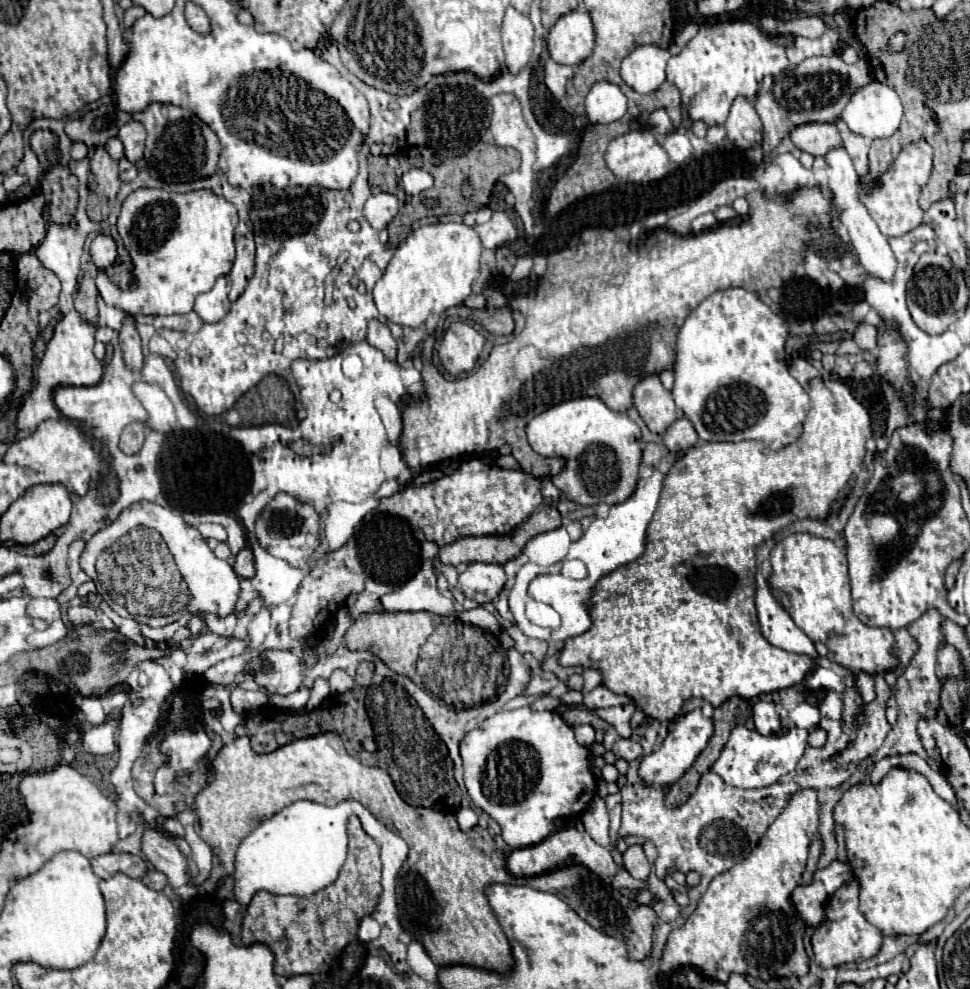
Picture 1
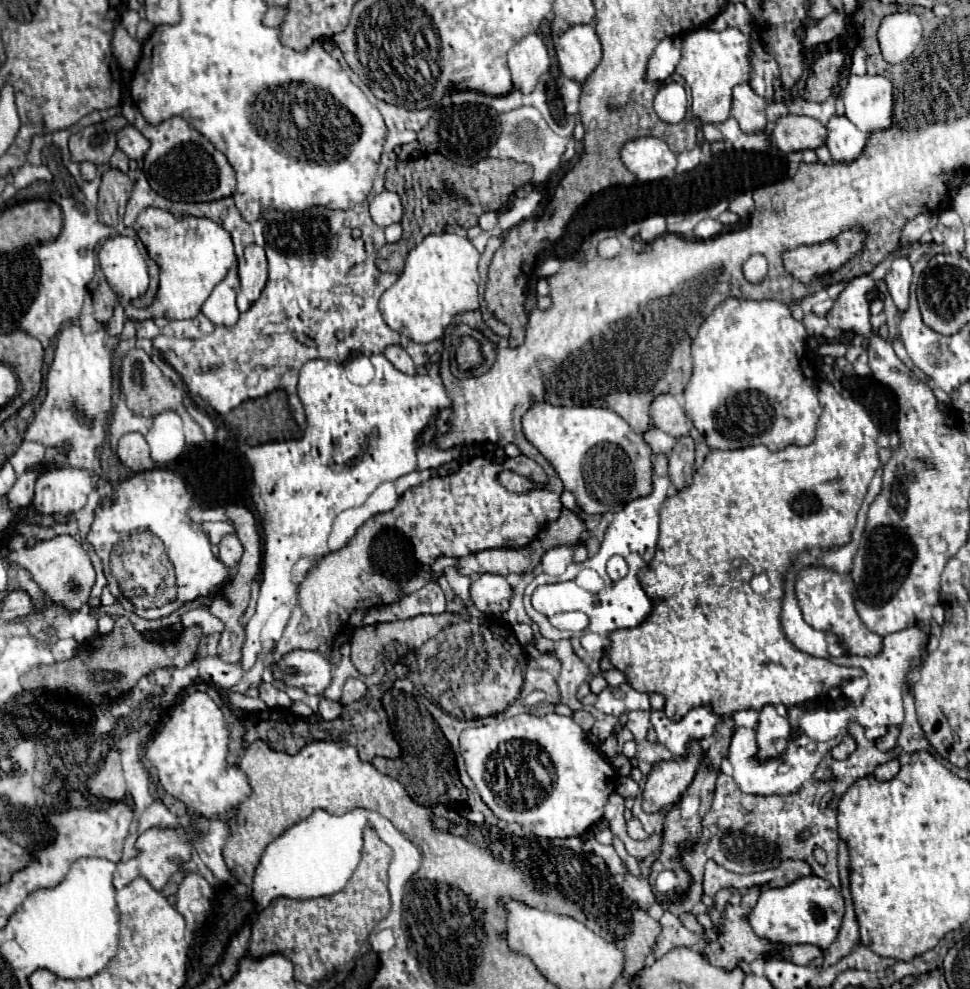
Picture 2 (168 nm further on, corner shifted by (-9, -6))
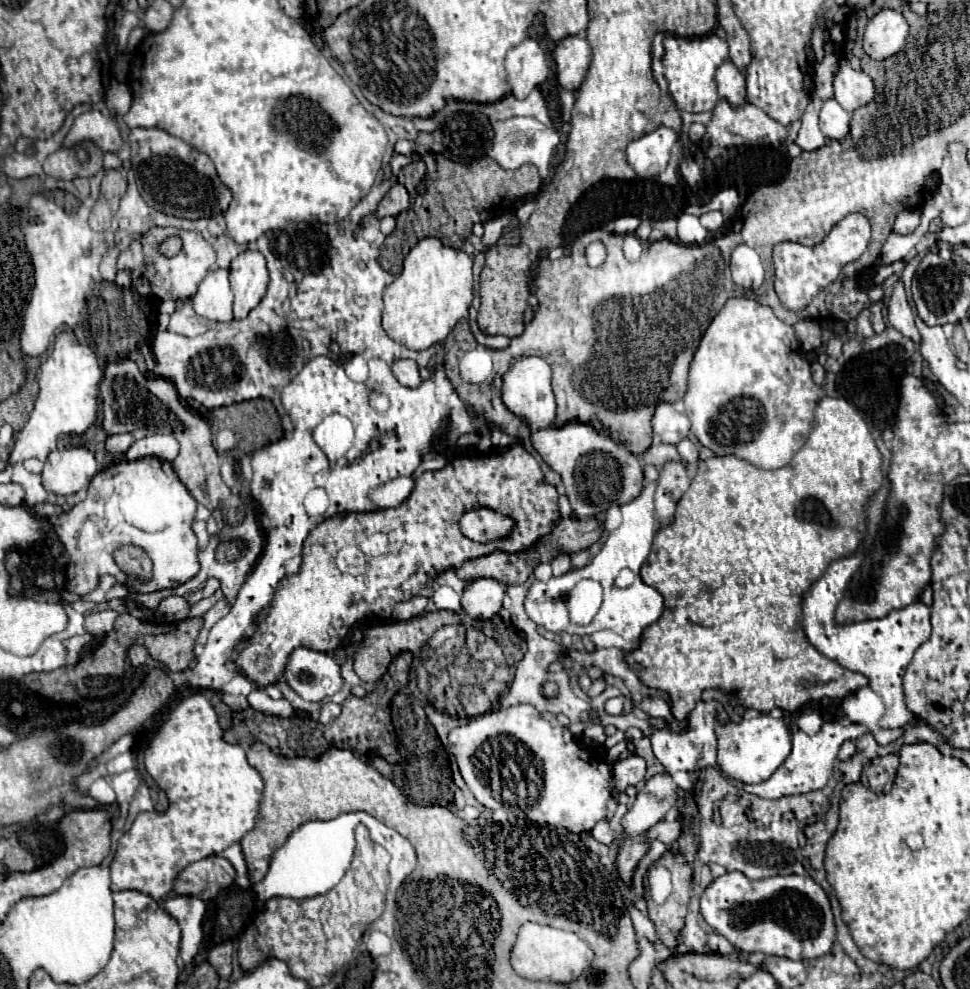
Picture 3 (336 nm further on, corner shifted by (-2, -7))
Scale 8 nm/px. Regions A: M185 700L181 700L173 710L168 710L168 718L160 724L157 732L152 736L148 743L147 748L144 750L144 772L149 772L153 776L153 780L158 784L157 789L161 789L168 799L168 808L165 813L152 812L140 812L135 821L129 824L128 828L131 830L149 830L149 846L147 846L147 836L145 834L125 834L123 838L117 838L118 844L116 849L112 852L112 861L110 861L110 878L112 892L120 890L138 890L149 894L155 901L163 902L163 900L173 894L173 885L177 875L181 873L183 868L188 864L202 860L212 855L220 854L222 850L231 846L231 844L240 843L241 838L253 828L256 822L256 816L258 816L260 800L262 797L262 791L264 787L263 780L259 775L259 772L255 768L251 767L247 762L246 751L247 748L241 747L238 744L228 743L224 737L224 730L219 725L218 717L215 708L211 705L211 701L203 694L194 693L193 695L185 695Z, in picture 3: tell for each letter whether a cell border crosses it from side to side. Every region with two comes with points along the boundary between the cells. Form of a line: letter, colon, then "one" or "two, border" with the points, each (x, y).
A: one

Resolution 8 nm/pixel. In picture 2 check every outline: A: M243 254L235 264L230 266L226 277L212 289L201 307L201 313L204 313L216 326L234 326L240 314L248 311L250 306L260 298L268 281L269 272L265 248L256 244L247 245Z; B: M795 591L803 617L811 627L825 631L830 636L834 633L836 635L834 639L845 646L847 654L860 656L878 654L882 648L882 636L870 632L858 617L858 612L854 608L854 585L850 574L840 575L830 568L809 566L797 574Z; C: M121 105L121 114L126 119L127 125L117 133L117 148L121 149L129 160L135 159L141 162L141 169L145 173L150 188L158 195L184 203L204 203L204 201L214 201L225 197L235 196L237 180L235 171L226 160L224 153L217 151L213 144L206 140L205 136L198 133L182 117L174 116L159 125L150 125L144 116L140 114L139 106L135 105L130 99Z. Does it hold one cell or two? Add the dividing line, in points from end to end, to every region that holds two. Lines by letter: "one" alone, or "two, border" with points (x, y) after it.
A: two, border (236, 263), (240, 284), (236, 294), (236, 305), (241, 312)
B: one
C: two, border (127, 124), (131, 124), (149, 143), (141, 162)

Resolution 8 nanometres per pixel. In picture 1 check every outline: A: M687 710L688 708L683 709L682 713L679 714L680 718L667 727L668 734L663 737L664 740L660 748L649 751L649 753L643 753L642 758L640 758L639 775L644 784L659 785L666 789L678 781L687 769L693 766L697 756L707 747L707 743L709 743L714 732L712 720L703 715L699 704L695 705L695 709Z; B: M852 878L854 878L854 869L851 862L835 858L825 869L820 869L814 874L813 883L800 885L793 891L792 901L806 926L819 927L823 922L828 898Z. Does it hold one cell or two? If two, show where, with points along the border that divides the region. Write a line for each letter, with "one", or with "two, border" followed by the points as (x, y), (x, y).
A: one
B: one

